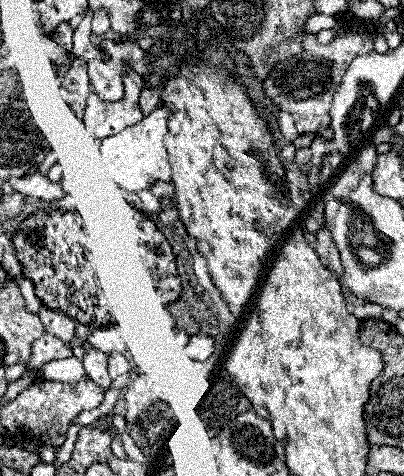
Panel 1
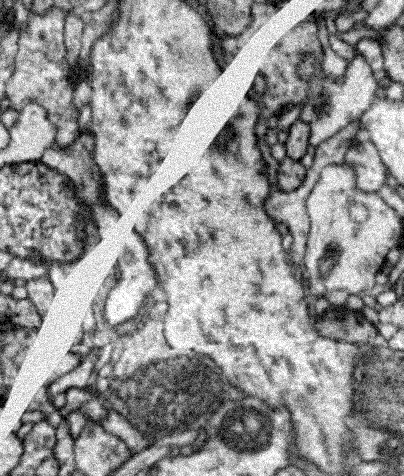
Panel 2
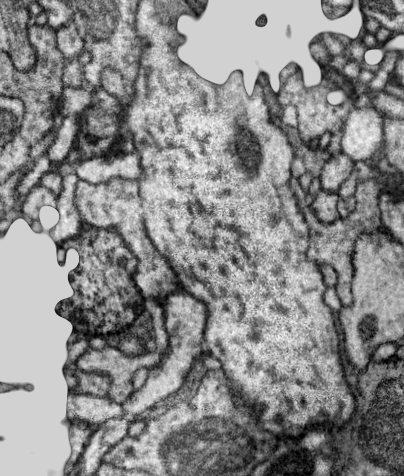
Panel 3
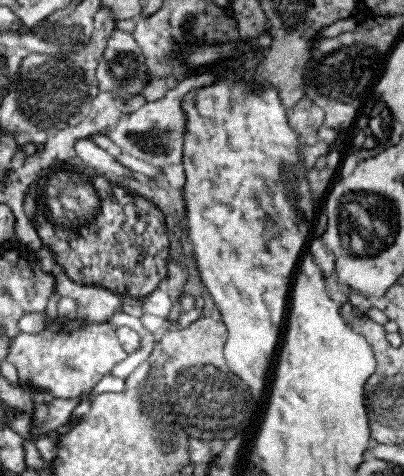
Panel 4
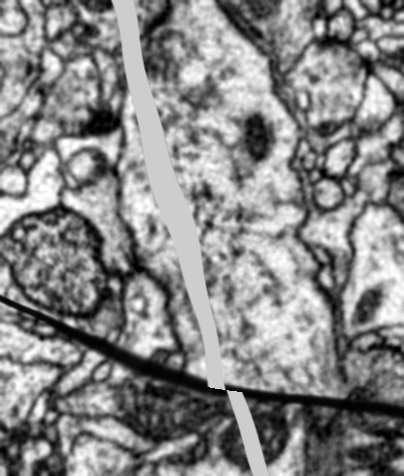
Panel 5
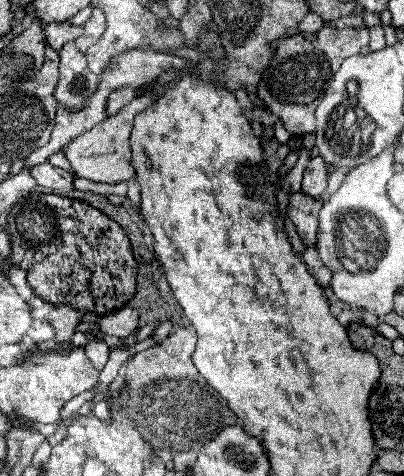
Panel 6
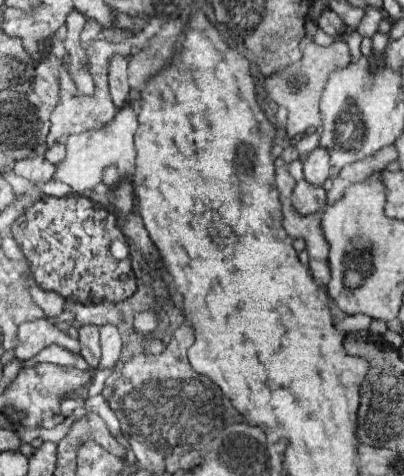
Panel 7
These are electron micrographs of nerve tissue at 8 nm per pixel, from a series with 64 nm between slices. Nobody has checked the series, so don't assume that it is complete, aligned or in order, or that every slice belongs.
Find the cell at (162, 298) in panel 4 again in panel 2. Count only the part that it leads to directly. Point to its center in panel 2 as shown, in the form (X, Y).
(21, 268)

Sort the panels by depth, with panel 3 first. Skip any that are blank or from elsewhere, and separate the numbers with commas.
3, 5, 2, 7, 1, 6, 4

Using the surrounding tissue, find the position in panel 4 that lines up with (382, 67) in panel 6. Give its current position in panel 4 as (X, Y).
(403, 59)

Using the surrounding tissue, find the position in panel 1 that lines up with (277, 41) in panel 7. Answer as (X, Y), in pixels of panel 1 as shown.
(280, 40)

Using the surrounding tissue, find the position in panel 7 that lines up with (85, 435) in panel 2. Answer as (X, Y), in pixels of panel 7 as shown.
(86, 455)

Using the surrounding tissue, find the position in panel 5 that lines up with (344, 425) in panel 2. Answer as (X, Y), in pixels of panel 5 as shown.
(348, 429)

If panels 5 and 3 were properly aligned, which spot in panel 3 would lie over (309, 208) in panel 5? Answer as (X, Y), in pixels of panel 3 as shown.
(307, 228)

